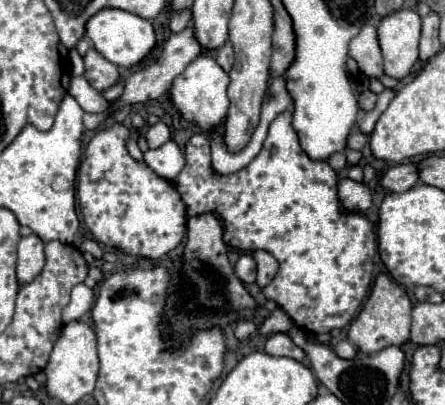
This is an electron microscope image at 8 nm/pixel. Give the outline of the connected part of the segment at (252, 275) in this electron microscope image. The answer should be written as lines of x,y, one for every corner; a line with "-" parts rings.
244,253
238,257
236,265
234,265
234,271
236,275
240,277
242,283
254,283
256,281
256,261
252,255

